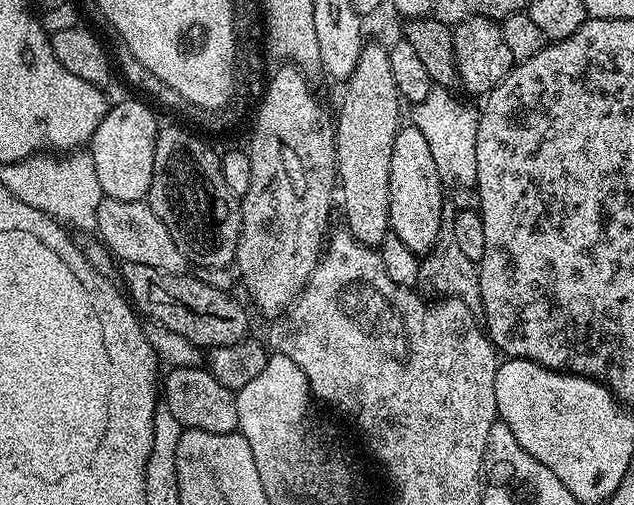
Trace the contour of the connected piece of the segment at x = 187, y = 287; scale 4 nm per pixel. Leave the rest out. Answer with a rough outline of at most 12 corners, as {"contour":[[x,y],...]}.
{"contour":[[122,262],[132,306],[210,351],[244,340],[228,290]]}

